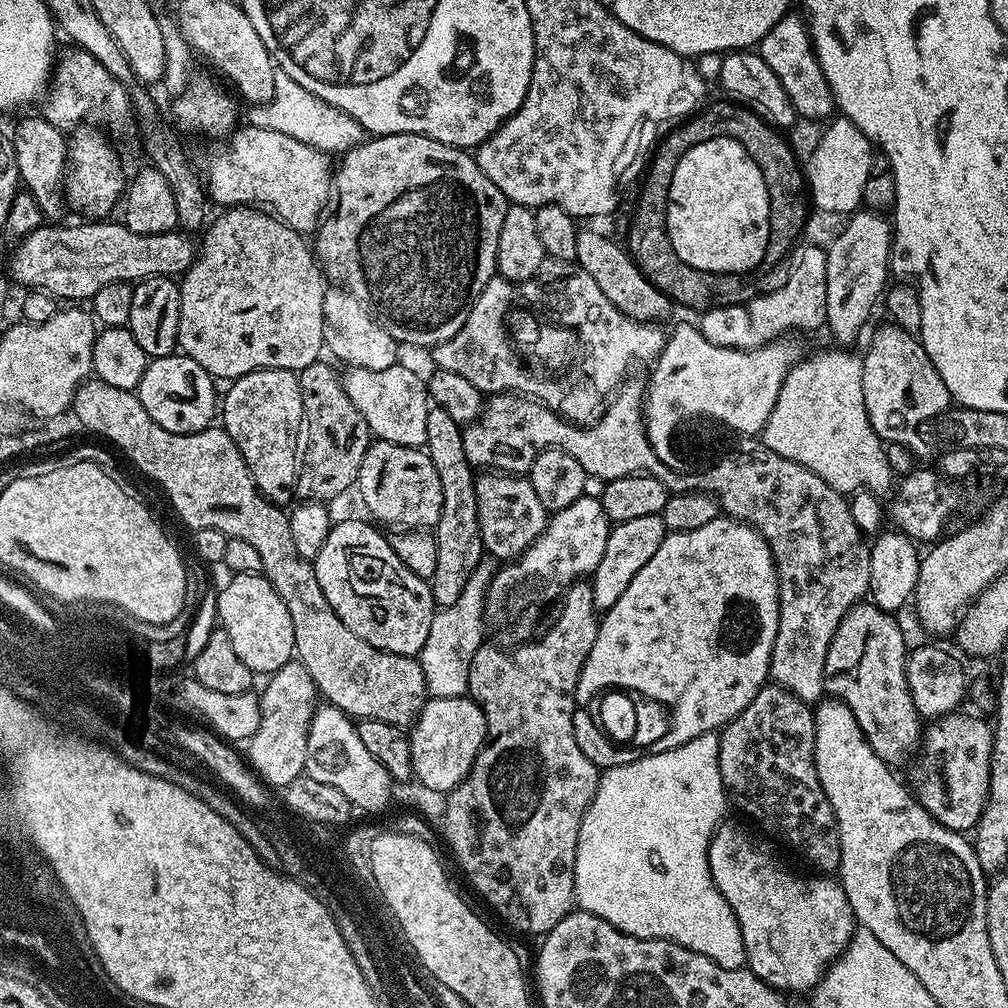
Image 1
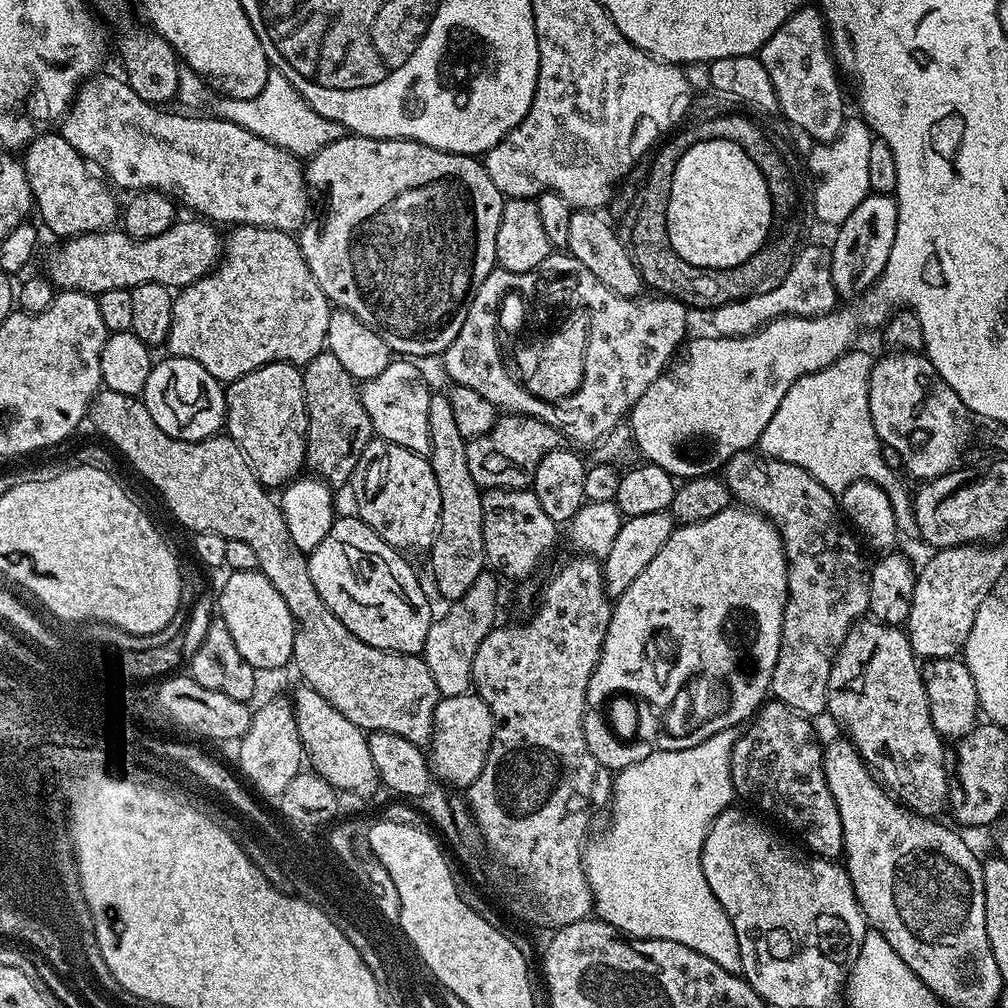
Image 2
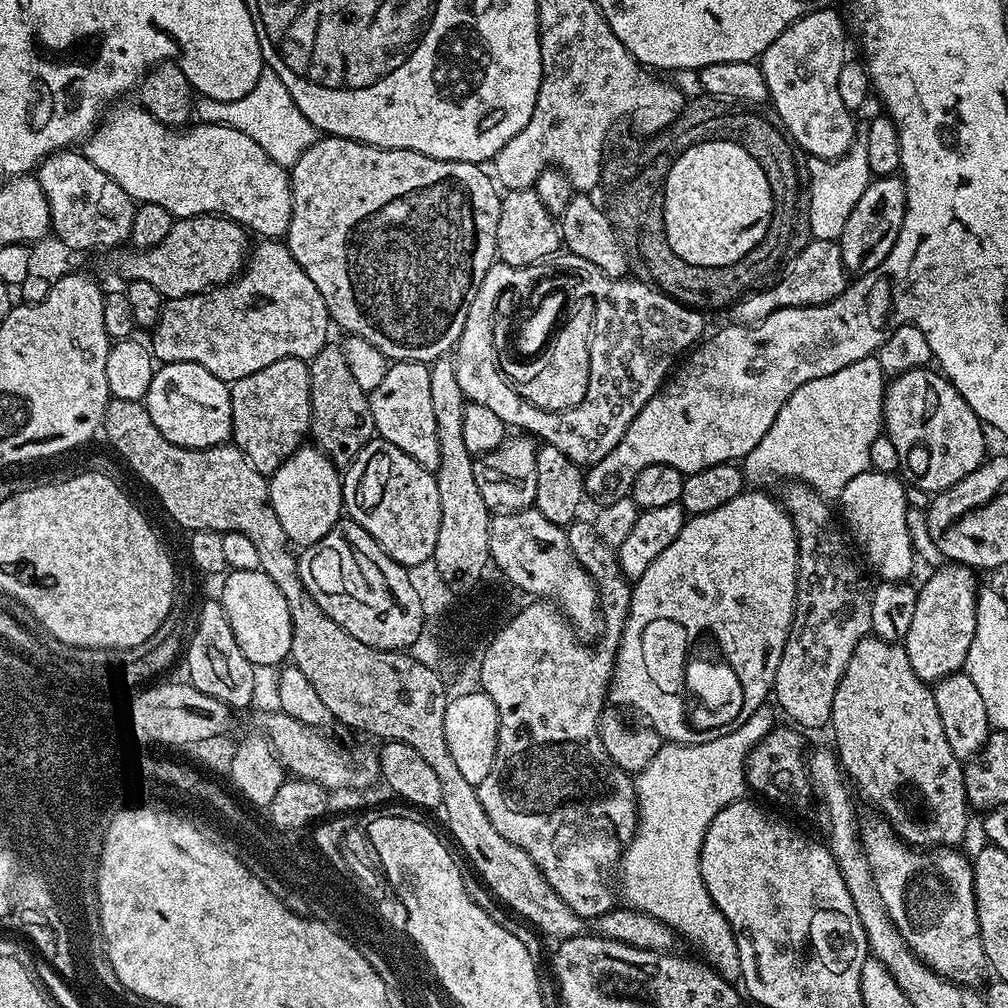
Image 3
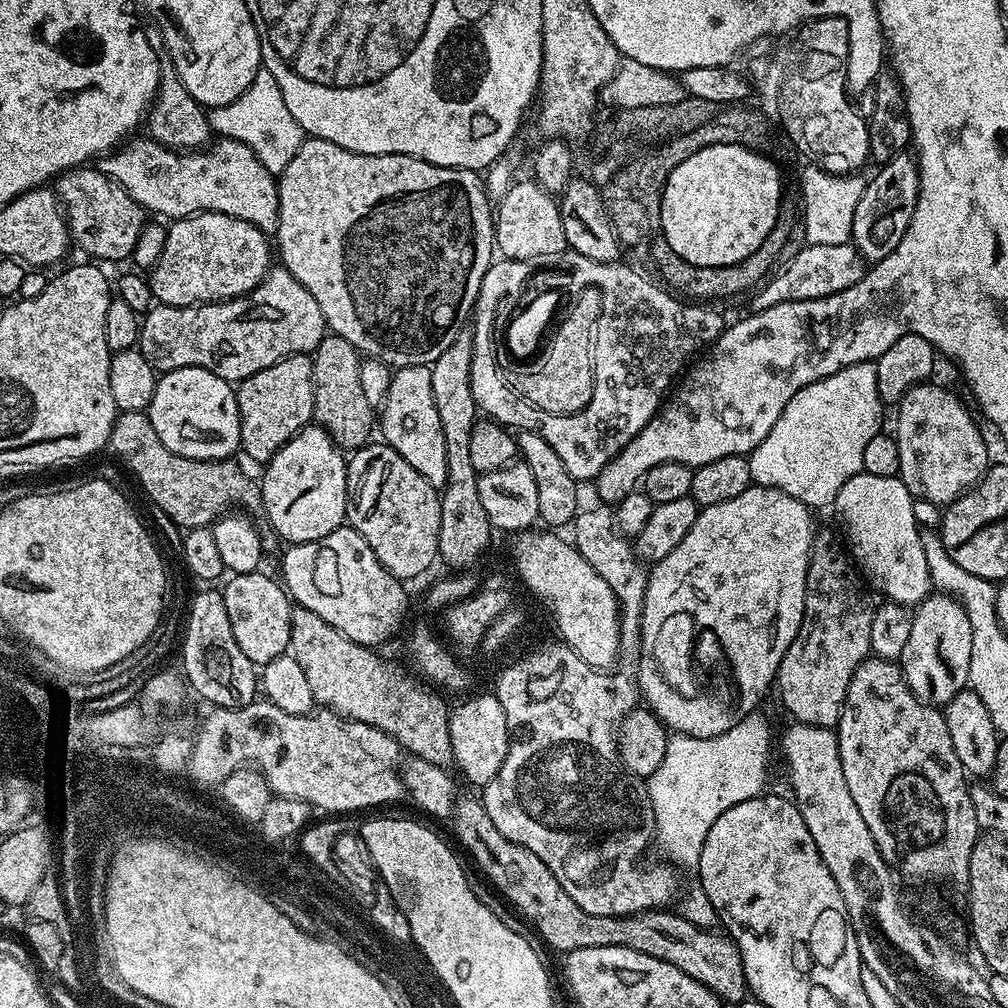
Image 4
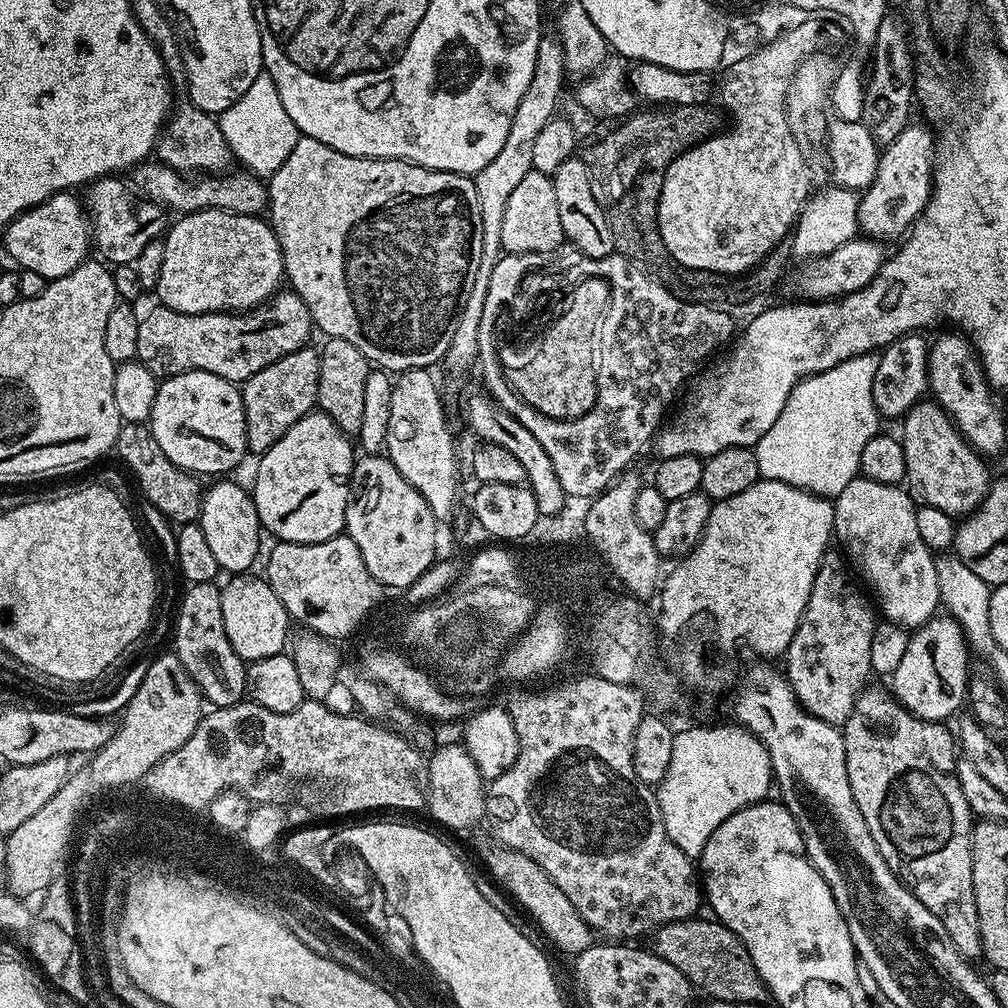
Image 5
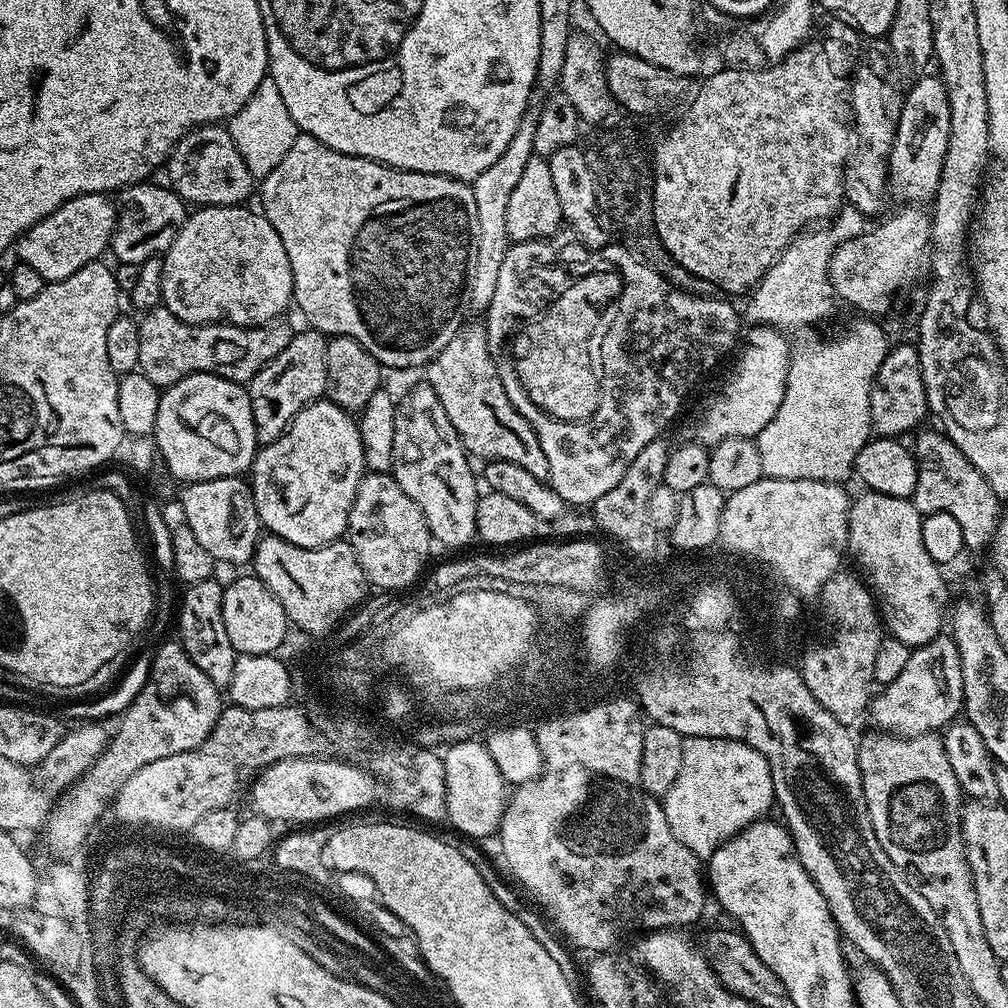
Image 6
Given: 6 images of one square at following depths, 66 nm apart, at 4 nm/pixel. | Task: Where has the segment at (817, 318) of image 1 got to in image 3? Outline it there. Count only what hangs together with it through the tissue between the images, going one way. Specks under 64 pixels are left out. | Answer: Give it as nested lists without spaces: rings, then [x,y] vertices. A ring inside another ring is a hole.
[[[812,240],[794,262],[785,266],[780,278],[763,290],[749,292],[742,300],[736,301],[730,309],[731,323],[757,324],[774,310],[825,304],[842,294],[850,283],[850,273],[842,262],[839,243],[835,240]]]

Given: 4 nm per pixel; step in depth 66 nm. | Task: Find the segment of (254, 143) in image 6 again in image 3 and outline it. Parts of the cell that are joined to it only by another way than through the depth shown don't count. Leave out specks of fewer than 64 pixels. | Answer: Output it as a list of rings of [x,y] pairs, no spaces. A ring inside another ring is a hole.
[[[267,66],[260,72],[258,82],[254,90],[250,90],[250,94],[242,94],[242,98],[230,102],[219,100],[216,108],[218,110],[208,118],[209,123],[225,124],[234,130],[242,130],[246,138],[254,138],[254,142],[258,142],[258,146],[266,150],[271,160],[286,169],[291,169],[298,162],[298,158],[302,158],[302,154],[306,154],[306,150],[310,150],[310,146],[314,146],[318,139],[318,133],[310,118],[306,118],[306,114],[298,110],[294,98],[290,98],[290,90],[282,86],[282,78],[278,78],[278,74],[274,74],[274,70]]]

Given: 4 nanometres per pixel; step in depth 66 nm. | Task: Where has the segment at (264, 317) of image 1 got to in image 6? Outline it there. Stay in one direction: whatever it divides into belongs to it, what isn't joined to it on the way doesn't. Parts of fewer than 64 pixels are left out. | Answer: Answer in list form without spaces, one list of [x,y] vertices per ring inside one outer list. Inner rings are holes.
[[[163,306],[159,308],[150,308],[143,313],[144,317],[139,317],[140,333],[138,334],[138,362],[139,371],[150,378],[160,389],[166,389],[174,382],[186,378],[195,372],[213,372],[215,376],[221,376],[227,380],[237,382],[247,382],[254,378],[262,366],[266,366],[286,346],[293,338],[293,329],[288,329],[284,322],[273,322],[271,324],[259,324],[256,328],[240,328],[236,324],[187,324],[182,322],[170,310]]]

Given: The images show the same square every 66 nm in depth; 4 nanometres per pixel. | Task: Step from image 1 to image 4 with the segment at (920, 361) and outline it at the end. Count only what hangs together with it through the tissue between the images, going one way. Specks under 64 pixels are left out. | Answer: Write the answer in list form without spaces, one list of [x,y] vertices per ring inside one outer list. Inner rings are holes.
[[[925,382],[915,384],[902,397],[896,412],[896,429],[894,435],[898,446],[898,473],[901,482],[910,490],[910,494],[917,500],[925,500],[928,504],[947,506],[954,503],[963,492],[979,484],[980,477],[988,471],[988,444],[980,433],[974,417],[968,413],[963,402],[952,392],[947,392],[940,384]]]

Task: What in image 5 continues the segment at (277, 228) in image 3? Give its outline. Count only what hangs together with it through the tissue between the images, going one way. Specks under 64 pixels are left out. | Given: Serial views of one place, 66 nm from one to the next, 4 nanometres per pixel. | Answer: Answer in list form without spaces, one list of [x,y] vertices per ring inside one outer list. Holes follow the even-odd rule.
[[[145,162],[135,169],[135,187],[148,199],[165,209],[173,208],[176,214],[198,212],[202,208],[221,208],[247,216],[260,216],[268,206],[268,189],[263,179],[247,170],[231,174],[204,174],[199,178],[185,178],[167,165],[159,162]],[[153,163],[153,164],[152,164]],[[233,175],[233,176],[232,176]],[[140,187],[140,188],[139,188]]]

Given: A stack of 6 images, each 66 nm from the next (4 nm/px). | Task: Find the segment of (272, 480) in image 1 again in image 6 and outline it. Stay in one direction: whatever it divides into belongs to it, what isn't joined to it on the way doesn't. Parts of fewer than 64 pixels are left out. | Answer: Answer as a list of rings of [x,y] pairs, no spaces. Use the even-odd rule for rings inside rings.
[[[315,330],[297,331],[292,340],[262,370],[247,381],[250,410],[254,410],[254,430],[257,445],[274,442],[292,425],[292,419],[308,404],[321,399],[328,390],[326,346],[329,337]]]

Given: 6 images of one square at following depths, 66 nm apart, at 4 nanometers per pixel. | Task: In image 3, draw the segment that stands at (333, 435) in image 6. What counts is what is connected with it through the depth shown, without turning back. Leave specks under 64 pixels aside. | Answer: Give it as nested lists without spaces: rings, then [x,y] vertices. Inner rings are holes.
[[[301,446],[268,480],[268,497],[286,530],[288,539],[296,546],[318,542],[341,519],[344,506],[342,472],[325,452],[315,446]]]

